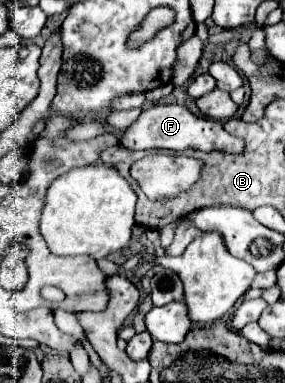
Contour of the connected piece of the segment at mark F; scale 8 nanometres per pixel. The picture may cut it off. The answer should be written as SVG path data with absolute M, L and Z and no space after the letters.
M150 105L126 129L120 143L126 149L172 149L172 151L196 149L196 151L222 151L222 153L244 151L244 139L226 133L222 121L210 117L196 117L182 105Z

